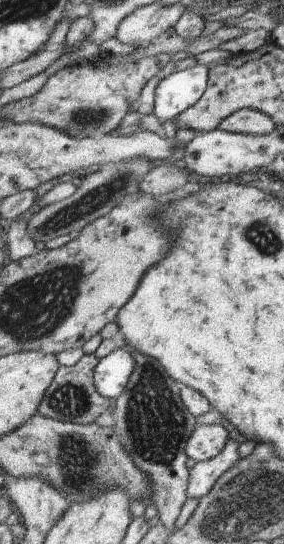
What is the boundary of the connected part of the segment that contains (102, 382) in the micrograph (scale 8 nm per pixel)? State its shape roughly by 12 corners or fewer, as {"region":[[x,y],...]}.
{"region":[[120,344],[95,369],[101,395],[118,398],[137,361]]}

